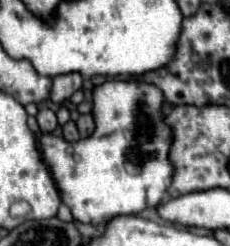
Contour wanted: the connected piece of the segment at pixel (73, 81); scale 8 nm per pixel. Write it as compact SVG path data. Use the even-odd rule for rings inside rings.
M65 73L53 77L53 87L51 87L51 101L53 103L65 103L83 83L81 73Z

